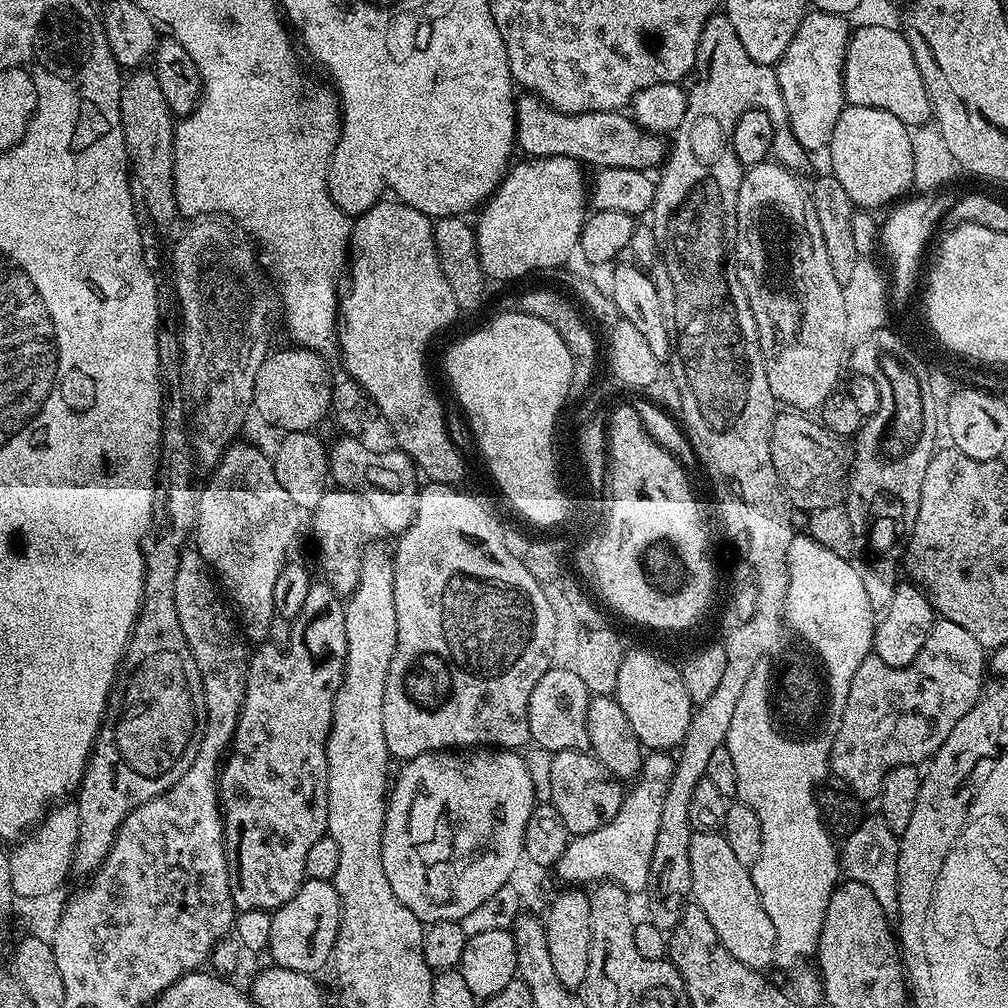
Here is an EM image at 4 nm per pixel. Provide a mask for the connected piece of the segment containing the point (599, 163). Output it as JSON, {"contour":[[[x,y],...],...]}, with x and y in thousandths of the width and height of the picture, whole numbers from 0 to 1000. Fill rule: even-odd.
{"contour":[[[520,93],[520,96],[515,96],[512,99],[512,142],[515,150],[520,150],[519,154],[524,157],[531,157],[533,155],[557,155],[558,157],[569,157],[574,159],[576,164],[584,165],[588,163],[588,168],[594,169],[597,167],[628,167],[634,171],[640,169],[650,168],[652,165],[658,164],[661,158],[661,139],[658,134],[650,131],[641,131],[634,123],[631,122],[630,118],[624,117],[622,114],[619,116],[618,110],[614,111],[556,111],[552,107],[547,107],[541,99],[536,98],[534,95],[527,93]]]}

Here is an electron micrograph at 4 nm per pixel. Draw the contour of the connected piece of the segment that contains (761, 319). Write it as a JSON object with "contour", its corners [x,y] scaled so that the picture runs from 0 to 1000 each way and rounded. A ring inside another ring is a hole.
{"contour":[[[759,161],[747,163],[739,170],[734,188],[732,188],[732,204],[730,205],[730,271],[736,280],[736,288],[740,288],[742,308],[745,320],[750,323],[750,330],[754,336],[752,342],[758,362],[760,363],[760,375],[764,375],[764,387],[775,402],[786,407],[793,407],[799,411],[813,406],[822,392],[834,380],[833,364],[839,361],[839,345],[837,340],[843,337],[839,325],[839,304],[836,302],[838,287],[835,280],[827,272],[827,264],[823,264],[823,255],[819,252],[819,240],[815,240],[815,227],[812,225],[812,215],[808,213],[808,200],[803,188],[794,184],[794,179],[789,170],[783,169],[777,163],[771,161]]]}

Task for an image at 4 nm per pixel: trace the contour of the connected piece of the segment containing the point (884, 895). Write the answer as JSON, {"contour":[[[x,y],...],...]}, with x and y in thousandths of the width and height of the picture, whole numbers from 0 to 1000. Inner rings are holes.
{"contour":[[[860,809],[851,820],[840,826],[837,837],[834,836],[831,848],[834,868],[840,872],[853,875],[867,886],[879,915],[886,921],[894,915],[894,900],[891,896],[891,861],[890,848],[893,846],[892,830],[883,823],[876,810]]]}

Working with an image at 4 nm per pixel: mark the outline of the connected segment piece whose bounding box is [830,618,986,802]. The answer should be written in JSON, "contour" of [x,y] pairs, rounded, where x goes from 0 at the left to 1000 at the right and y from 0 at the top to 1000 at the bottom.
{"contour":[[[936,613],[930,614],[930,616],[929,620],[924,620],[921,623],[919,637],[915,641],[915,645],[911,645],[911,653],[907,653],[907,657],[903,657],[903,661],[895,661],[894,663],[879,661],[879,657],[875,657],[875,653],[863,649],[855,657],[855,661],[851,661],[851,665],[843,677],[843,688],[839,692],[839,704],[835,708],[835,720],[827,732],[827,740],[823,747],[823,766],[826,771],[830,770],[841,781],[838,783],[844,789],[852,792],[854,795],[868,795],[872,791],[875,784],[875,776],[879,772],[879,768],[883,768],[883,764],[887,764],[891,760],[899,760],[900,758],[913,760],[924,754],[928,750],[929,745],[935,740],[935,736],[938,736],[942,724],[946,724],[946,720],[950,720],[950,712],[958,709],[970,697],[974,688],[977,686],[978,644],[970,637],[970,633],[966,633],[966,629],[962,629],[956,622],[950,621],[950,617],[942,617]]]}

